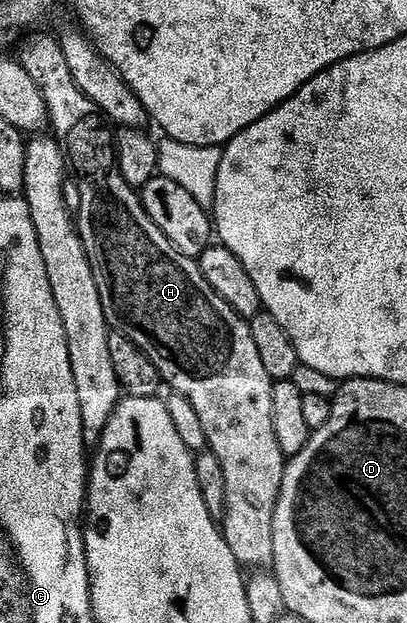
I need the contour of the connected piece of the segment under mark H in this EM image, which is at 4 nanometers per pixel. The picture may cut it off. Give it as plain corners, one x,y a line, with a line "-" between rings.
27,33
21,39
20,61
24,72
36,80
40,96
44,96
46,117
53,137
60,140
69,173
80,188
76,221
84,252
88,252
88,264
92,264
92,273
96,275
96,288
100,288
104,316
113,329
128,336
128,340
132,340
132,344
136,344
148,356
148,360
156,364
163,383
171,386
169,389
173,393
192,400
192,408
196,408
200,424
204,424
207,447
224,467
228,500
221,532
228,548
232,548
232,556
236,556
239,566
243,568
269,567
274,560
272,524
288,461
287,455
280,452
276,431
272,428
272,388
275,379
268,376
260,360
260,352
256,352
249,321
237,314
213,290
204,278
199,263
181,254
172,240
168,240
168,236
164,236
164,232
152,224
148,212
142,207
139,191
124,180
118,170
118,155
114,152
116,134
112,123
96,104
92,104
92,100
88,100
88,96
84,96
84,92
80,92
80,88
76,88
76,80
72,80
61,41
50,34
38,33

